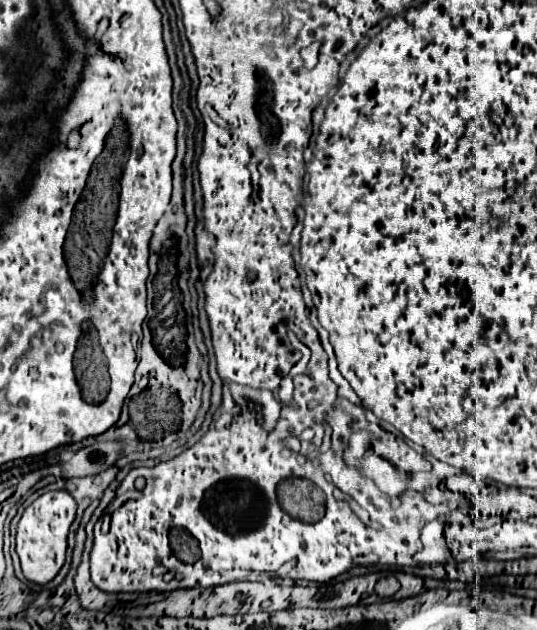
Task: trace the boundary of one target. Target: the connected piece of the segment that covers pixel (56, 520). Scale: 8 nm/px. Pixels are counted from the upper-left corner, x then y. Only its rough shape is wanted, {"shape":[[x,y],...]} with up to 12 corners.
{"shape":[[46,492],[24,510],[16,552],[30,582],[62,568],[76,500]]}

